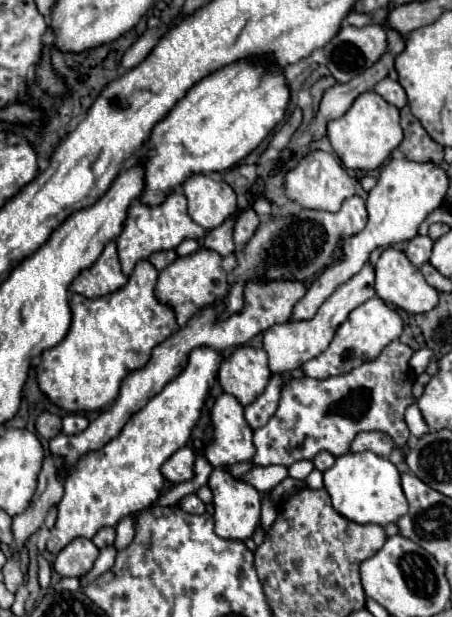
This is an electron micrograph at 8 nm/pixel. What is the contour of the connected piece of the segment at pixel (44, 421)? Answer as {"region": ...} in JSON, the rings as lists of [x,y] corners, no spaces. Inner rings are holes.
{"region":[[[40,413],[36,419],[36,431],[44,437],[44,439],[52,439],[54,435],[58,435],[62,429],[62,419],[54,413]]]}

